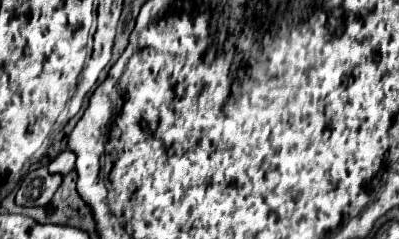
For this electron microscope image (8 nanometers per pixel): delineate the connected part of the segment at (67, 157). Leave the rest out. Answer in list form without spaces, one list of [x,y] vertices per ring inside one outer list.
[[[65,149],[63,153],[59,153],[59,155],[47,165],[47,169],[49,169],[51,173],[63,173],[63,175],[67,175],[73,167],[75,167],[75,153],[69,151],[69,149]]]

